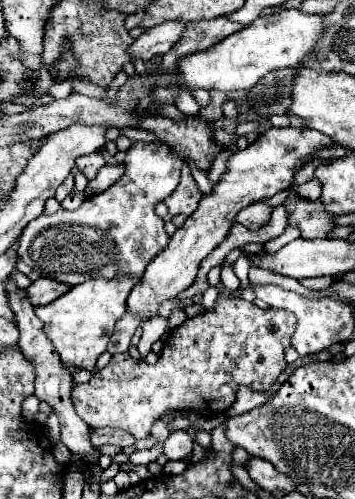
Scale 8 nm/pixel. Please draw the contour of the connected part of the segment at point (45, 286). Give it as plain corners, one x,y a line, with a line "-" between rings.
38,279
34,281
28,289
26,289
26,297
34,307
40,305
48,305
52,303
56,297
60,297
62,293
66,293
70,289
70,285
64,283
56,283
52,279

